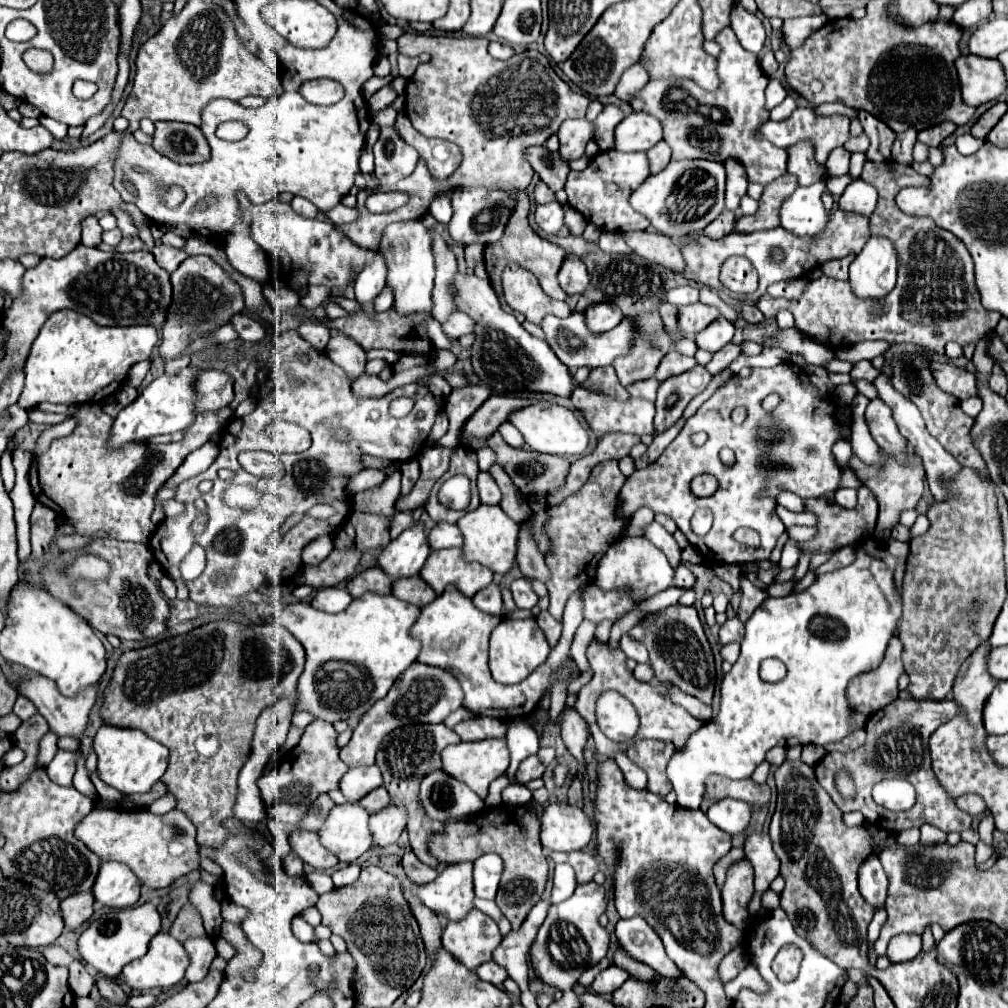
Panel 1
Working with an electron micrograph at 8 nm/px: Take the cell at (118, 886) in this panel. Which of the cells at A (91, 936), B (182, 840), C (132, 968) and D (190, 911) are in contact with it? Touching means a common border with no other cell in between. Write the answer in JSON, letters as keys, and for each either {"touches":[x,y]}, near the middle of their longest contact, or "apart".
{"A":{"touches":[120,908]},"B":{"touches":[128,867]},"C":"apart","D":"apart"}

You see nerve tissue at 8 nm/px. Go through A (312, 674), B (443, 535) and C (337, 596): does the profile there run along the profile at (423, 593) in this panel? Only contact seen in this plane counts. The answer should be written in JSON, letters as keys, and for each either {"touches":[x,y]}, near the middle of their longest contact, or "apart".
{"A":{"touches":[405,601]},"B":"apart","C":"apart"}

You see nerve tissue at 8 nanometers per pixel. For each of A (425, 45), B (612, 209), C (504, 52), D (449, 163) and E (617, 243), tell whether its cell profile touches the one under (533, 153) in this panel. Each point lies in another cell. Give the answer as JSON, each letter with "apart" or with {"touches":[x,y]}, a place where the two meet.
{"A":{"touches":[525,158]},"B":{"touches":[565,179]},"C":"apart","D":"apart","E":"apart"}

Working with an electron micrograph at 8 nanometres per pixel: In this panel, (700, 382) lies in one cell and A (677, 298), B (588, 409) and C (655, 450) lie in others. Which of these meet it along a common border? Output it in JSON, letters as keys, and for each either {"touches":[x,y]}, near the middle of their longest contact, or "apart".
{"A":"apart","B":{"touches":[653,417]},"C":{"touches":[667,429]}}

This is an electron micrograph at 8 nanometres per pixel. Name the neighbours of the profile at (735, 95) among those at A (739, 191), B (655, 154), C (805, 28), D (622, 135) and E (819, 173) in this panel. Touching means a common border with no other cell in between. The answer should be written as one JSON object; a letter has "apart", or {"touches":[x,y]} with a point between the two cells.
{"A":{"touches":[741,164]},"B":{"touches":[670,148]},"C":"apart","D":{"touches":[654,117]},"E":{"touches":[787,160]}}

